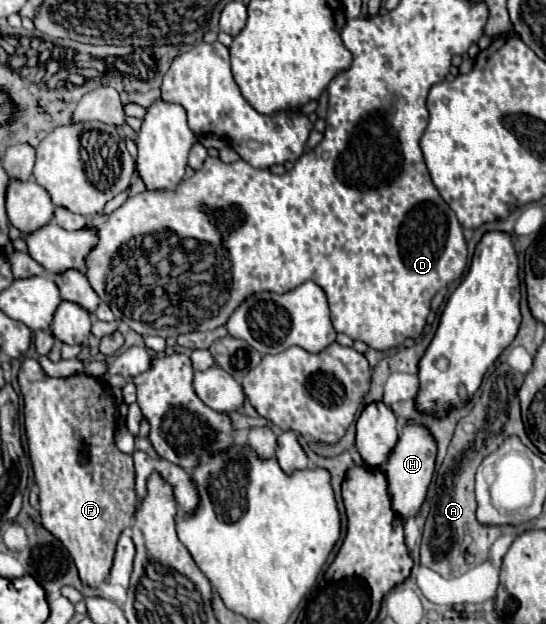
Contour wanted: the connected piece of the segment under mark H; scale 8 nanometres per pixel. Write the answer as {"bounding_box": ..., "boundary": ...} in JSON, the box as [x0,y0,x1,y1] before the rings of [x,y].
{"bounding_box":[384,425,436,521],"boundary":[[[404,425],[402,435],[398,439],[398,445],[392,451],[392,457],[386,461],[384,475],[388,481],[388,493],[392,499],[392,509],[406,521],[408,517],[416,517],[426,493],[428,485],[434,475],[434,459],[436,459],[436,441],[424,427],[414,427],[414,425]]]}

